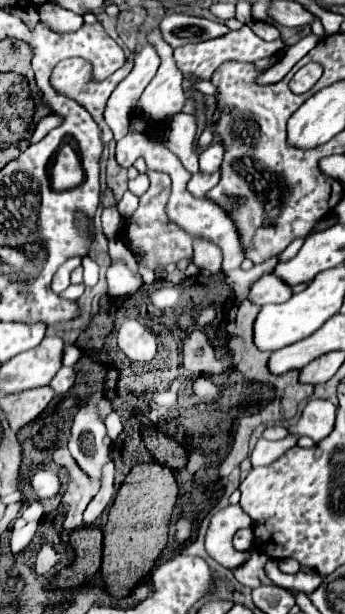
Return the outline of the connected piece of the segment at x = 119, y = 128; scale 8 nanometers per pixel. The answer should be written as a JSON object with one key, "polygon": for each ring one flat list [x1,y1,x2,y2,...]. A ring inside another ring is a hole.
{"polygon":[[152,44,140,48,136,52,134,68,110,94,104,110,104,120,112,128,114,140,120,140,128,132,128,122,136,110,136,102,142,96,144,88,154,78,158,64,160,64,160,56]]}

